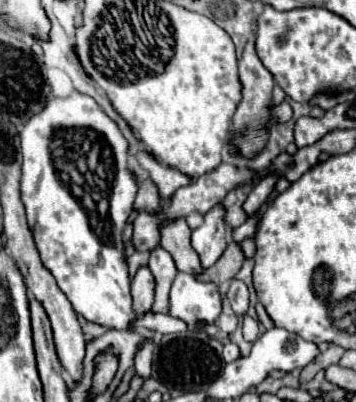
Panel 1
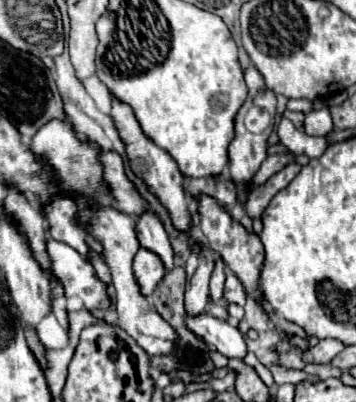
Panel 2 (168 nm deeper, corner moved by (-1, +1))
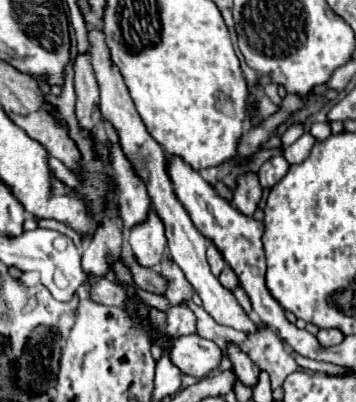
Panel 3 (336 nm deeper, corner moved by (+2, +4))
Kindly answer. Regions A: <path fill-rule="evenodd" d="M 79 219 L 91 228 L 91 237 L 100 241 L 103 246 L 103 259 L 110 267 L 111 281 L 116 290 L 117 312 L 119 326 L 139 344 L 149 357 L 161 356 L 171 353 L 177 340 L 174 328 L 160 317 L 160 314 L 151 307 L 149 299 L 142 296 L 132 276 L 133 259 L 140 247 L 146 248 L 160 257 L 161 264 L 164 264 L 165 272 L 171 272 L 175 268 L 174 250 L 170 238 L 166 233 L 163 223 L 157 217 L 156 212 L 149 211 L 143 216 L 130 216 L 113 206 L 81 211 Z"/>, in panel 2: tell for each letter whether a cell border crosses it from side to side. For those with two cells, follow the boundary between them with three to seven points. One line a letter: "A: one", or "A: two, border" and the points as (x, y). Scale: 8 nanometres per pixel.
A: two, border (137, 217), (135, 232), (141, 246)

